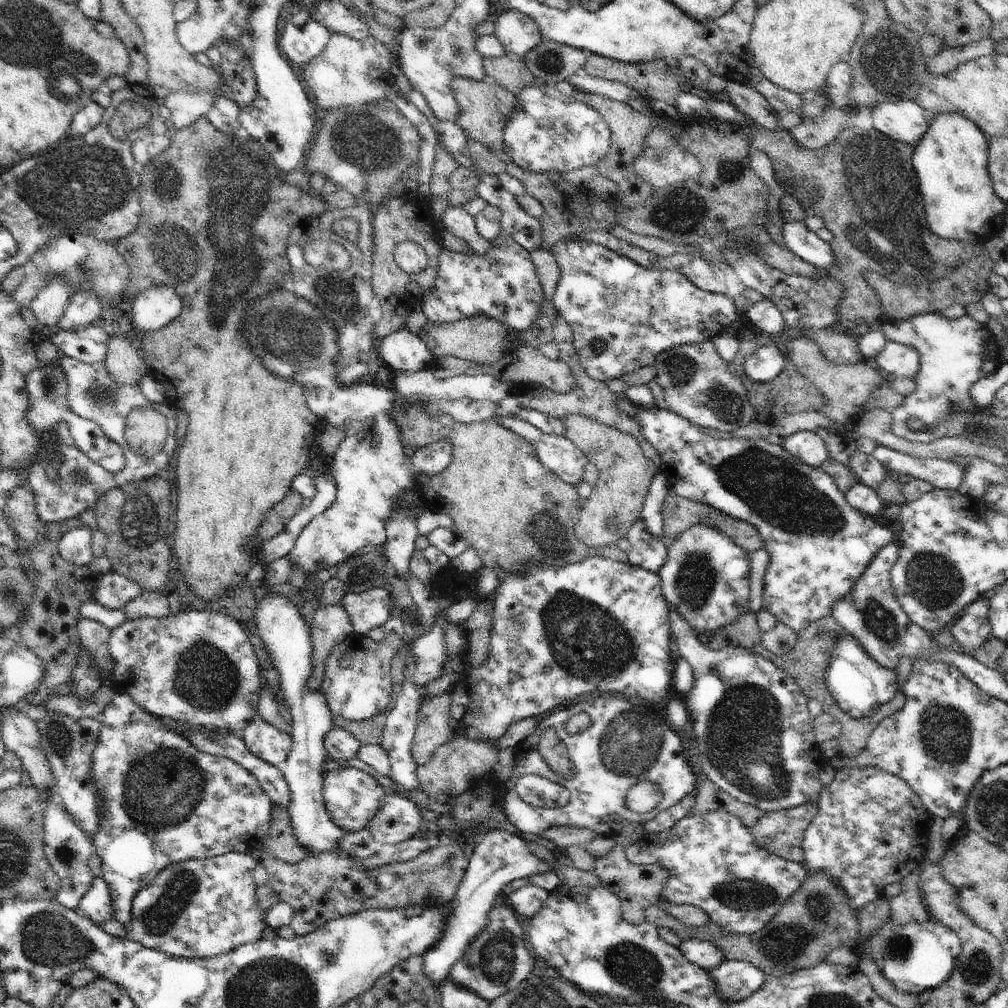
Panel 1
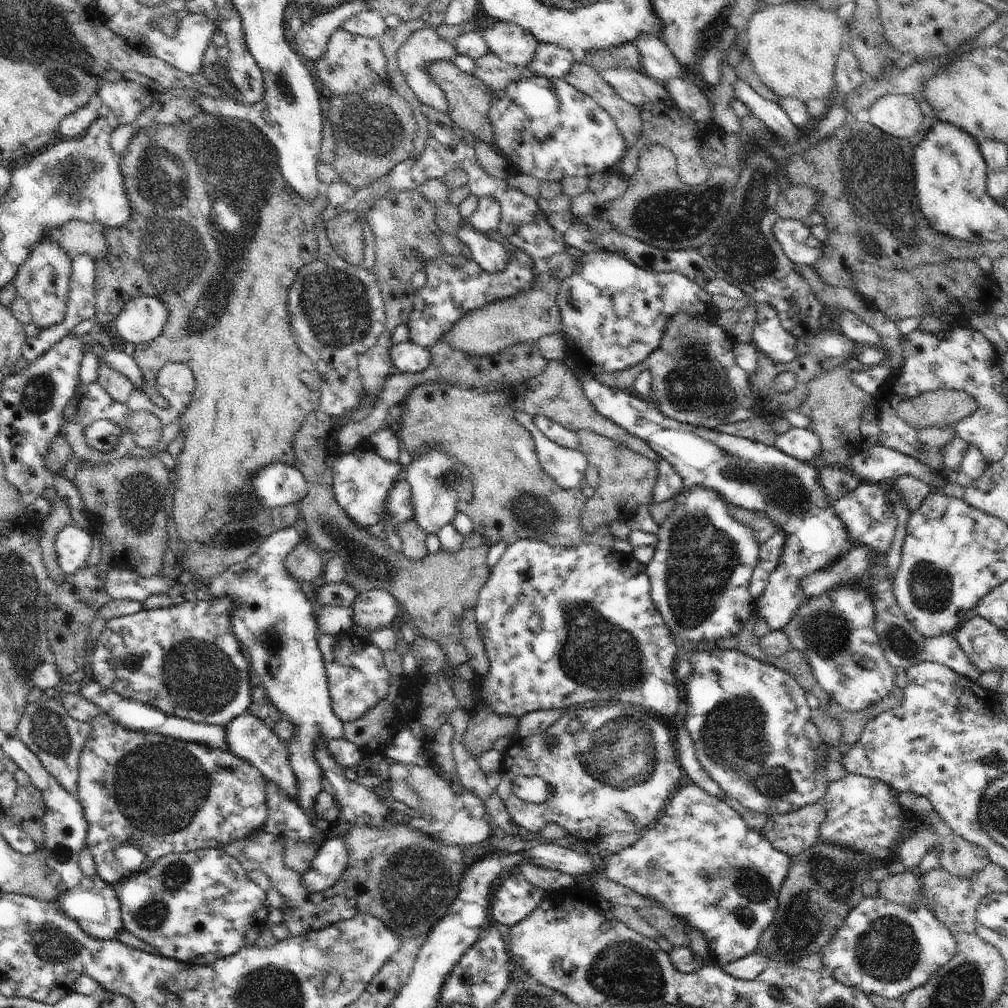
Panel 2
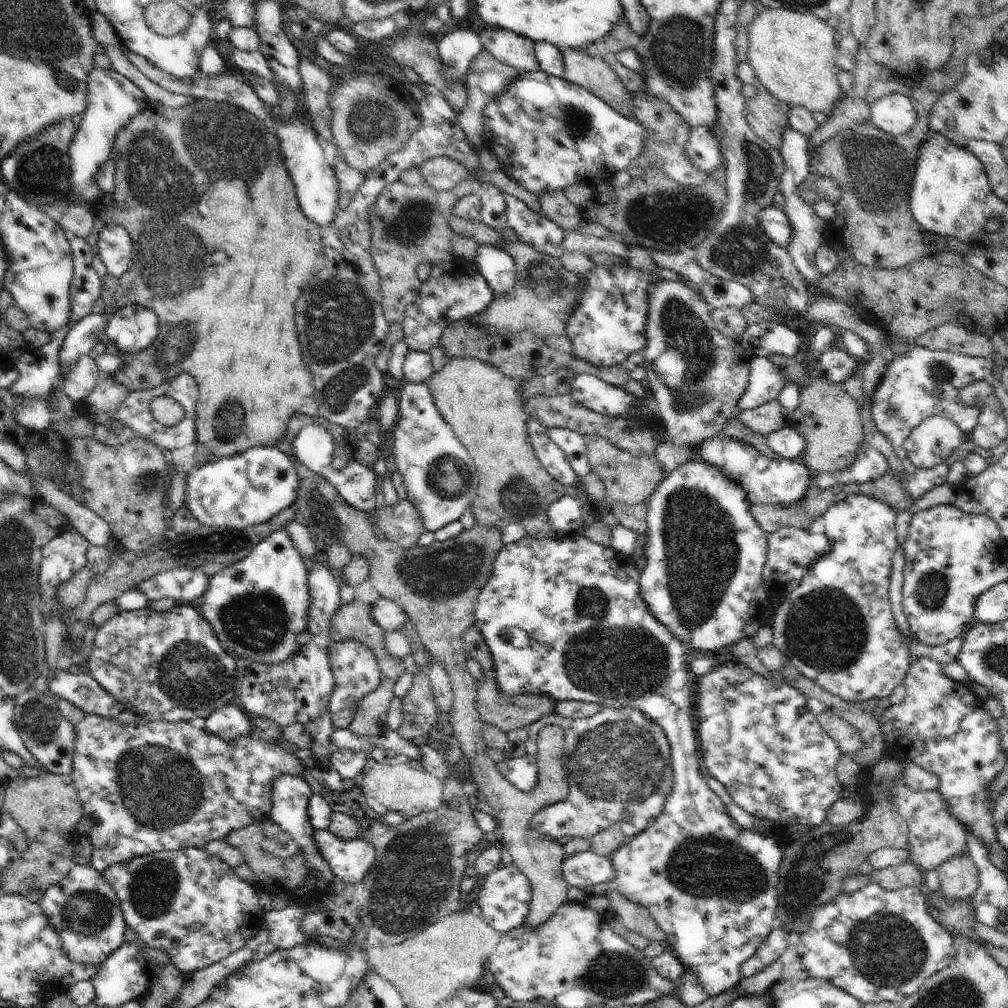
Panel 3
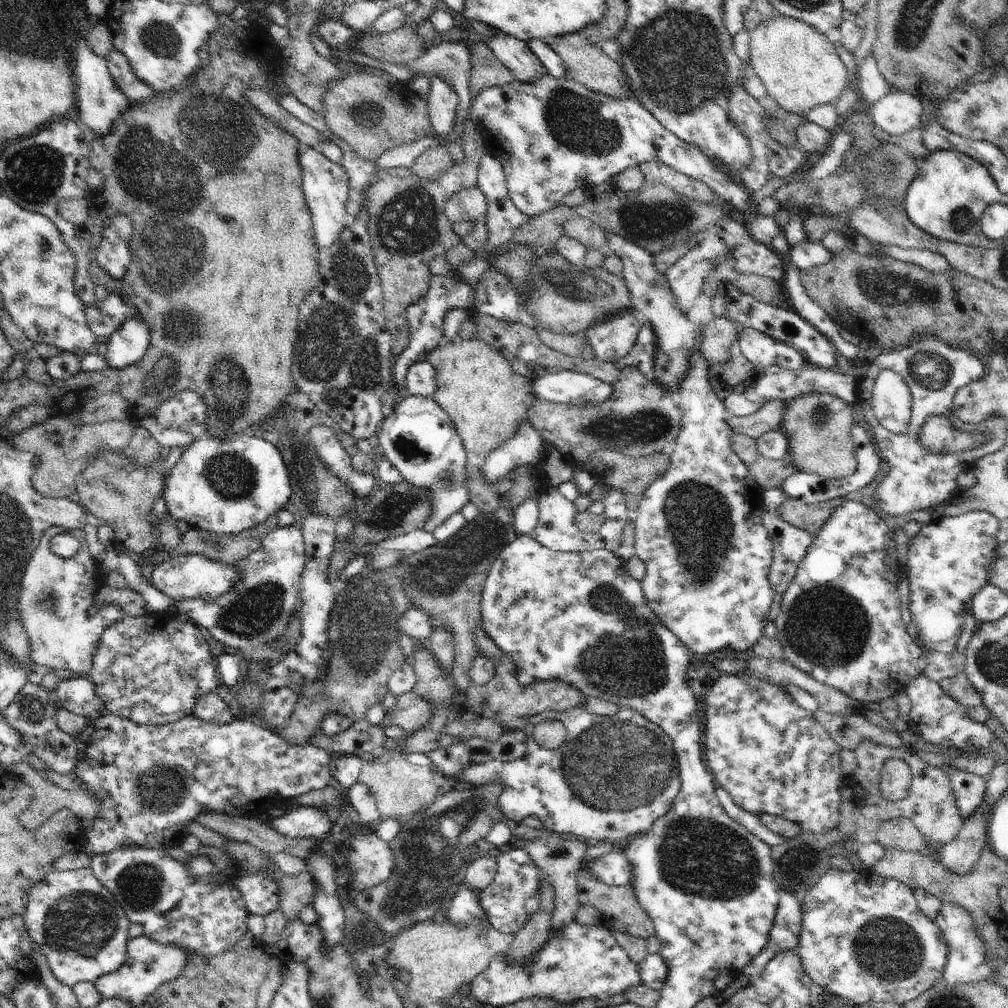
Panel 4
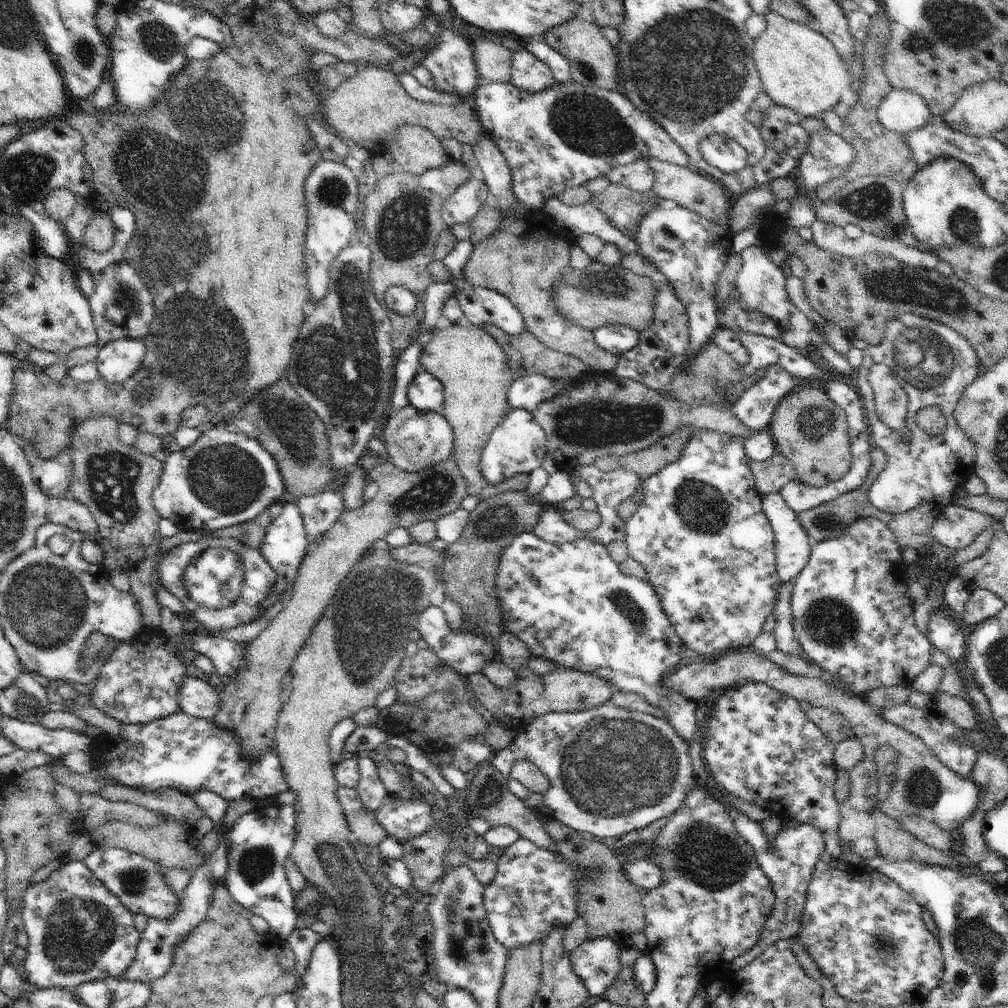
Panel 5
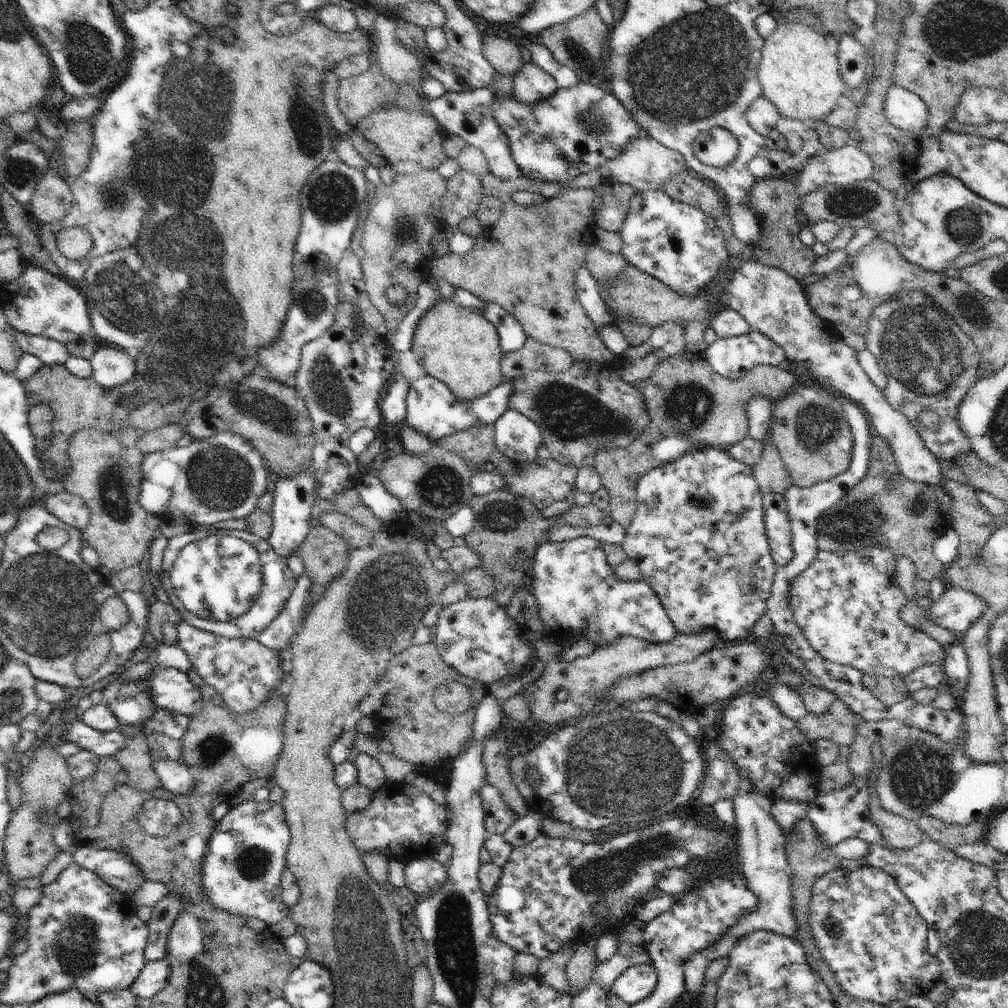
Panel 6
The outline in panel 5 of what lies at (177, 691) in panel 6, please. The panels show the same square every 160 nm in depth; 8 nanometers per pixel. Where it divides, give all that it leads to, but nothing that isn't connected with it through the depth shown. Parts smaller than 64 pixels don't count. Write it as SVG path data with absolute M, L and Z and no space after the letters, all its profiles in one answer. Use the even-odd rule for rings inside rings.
M186 678L180 688L180 711L193 718L212 720L220 710L219 691L198 678Z

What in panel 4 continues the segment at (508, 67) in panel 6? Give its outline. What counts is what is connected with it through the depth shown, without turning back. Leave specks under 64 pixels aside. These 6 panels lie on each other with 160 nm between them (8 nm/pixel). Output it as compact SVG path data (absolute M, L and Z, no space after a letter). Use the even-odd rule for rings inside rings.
M485 42L472 45L470 51L472 68L469 91L473 102L485 88L503 87L515 80L513 72L496 58Z

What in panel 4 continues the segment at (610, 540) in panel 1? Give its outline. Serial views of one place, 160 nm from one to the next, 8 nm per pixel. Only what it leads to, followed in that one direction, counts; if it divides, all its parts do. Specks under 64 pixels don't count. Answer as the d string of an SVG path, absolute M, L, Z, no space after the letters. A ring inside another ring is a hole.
M598 449L588 460L591 473L602 483L623 491L626 508L633 514L640 506L644 491L668 470L669 457L654 453L647 457L631 457L618 449Z

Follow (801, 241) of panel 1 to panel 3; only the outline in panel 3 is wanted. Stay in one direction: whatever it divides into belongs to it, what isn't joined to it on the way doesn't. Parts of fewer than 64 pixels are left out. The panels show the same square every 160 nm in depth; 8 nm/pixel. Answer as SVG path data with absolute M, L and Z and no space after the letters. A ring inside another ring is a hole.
M768 206L760 212L758 226L769 236L772 243L780 248L787 249L793 241L793 228L787 214L780 211L776 206Z

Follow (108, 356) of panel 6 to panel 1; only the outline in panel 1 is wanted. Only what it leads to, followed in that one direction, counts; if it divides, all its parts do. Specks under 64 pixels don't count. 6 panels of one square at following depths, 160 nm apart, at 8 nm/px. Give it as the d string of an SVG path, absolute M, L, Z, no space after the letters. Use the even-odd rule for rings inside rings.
M151 285L129 305L126 325L133 323L140 332L157 331L174 320L183 307L181 294L170 285Z

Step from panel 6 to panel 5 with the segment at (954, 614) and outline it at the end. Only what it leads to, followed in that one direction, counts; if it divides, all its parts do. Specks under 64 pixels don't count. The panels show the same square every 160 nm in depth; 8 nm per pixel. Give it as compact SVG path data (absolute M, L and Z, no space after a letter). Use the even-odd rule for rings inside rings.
M972 588L960 619L963 628L969 624L979 625L982 621L995 617L1006 605L1006 601L991 590Z

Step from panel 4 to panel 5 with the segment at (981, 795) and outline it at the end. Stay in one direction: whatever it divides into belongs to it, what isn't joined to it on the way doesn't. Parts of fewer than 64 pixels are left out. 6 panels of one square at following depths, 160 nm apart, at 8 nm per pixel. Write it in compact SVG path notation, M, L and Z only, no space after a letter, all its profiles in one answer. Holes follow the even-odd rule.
M908 702L896 708L880 708L881 717L888 723L904 728L907 732L922 738L922 741L930 748L945 767L948 767L954 774L963 779L973 780L973 770L976 766L976 752L966 740L961 739L960 742L953 741L951 738L960 736L962 728L953 723L948 717L938 711L935 706L929 708L914 708Z

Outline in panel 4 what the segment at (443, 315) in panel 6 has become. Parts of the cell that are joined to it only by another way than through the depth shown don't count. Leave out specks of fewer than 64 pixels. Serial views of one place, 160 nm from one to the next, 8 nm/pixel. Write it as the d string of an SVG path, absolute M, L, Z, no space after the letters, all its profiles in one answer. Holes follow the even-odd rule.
M480 339L448 343L430 351L426 360L432 364L436 373L436 392L431 398L450 415L463 440L467 452L465 483L469 488L469 500L477 506L480 514L496 512L506 504L514 514L514 510L524 500L529 498L538 502L549 486L549 480L539 463L518 466L518 476L514 476L510 496L507 496L508 490L494 490L492 483L485 481L482 470L487 455L512 438L517 428L527 420L529 397L533 394L533 379L519 375L499 352Z

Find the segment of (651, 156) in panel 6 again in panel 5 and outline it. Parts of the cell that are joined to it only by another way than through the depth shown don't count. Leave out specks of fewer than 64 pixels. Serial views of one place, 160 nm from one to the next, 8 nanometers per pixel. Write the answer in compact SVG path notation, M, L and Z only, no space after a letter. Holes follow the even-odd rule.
M638 158L621 166L614 166L606 178L610 183L626 186L635 192L645 192L653 189L655 182L654 170L650 168L646 158Z

